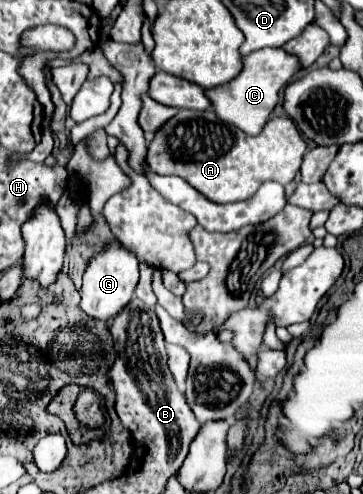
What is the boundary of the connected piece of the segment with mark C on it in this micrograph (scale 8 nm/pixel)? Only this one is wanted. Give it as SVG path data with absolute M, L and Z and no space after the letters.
M260 48L244 56L244 68L232 82L206 90L206 94L214 106L214 112L224 118L224 122L232 122L246 134L260 134L264 124L270 120L274 106L278 104L280 88L286 88L300 70L300 60L288 54L284 48Z

